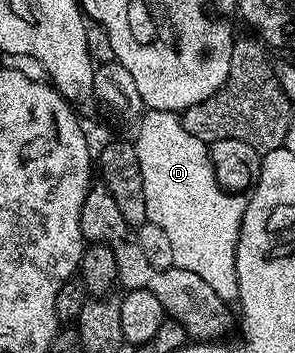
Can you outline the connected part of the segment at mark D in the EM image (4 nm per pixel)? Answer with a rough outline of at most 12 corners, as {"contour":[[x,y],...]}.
{"contour":[[174,111],[138,120],[147,218],[231,305],[247,199]]}

